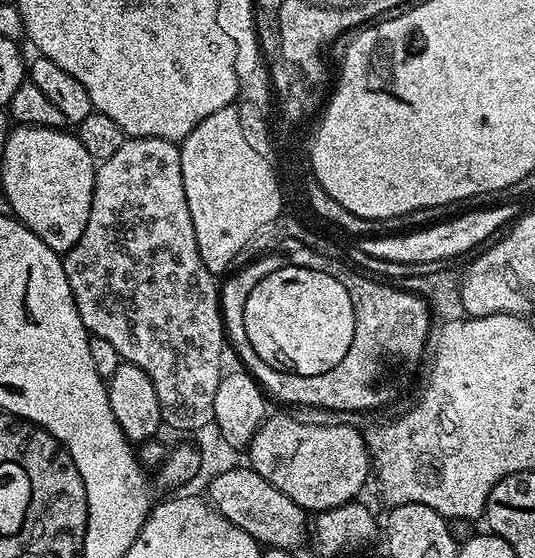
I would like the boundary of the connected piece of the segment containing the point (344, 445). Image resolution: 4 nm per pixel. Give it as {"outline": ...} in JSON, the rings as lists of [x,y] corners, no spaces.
{"outline":[[[286,413],[275,417],[273,414],[256,431],[248,446],[249,453],[249,468],[272,483],[276,491],[284,491],[292,503],[314,515],[351,504],[367,488],[366,480],[372,477],[365,436],[350,425],[313,425]]]}

